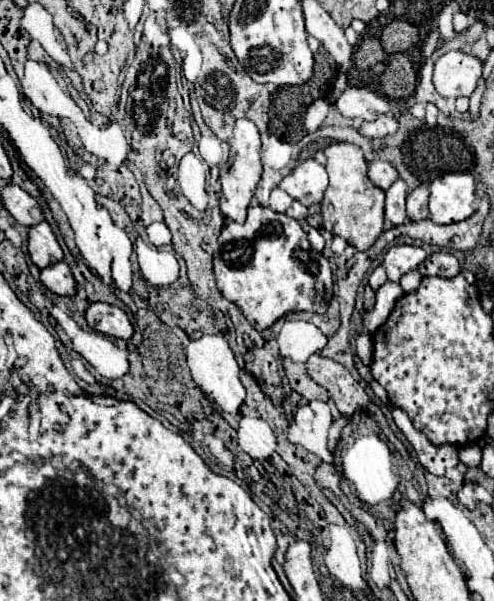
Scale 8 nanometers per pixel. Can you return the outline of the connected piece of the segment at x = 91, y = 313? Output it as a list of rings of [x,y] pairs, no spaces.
[[[95,302],[87,308],[87,324],[105,334],[105,336],[113,336],[113,338],[123,338],[129,340],[133,336],[133,324],[129,322],[129,316],[125,310],[111,306],[111,304],[103,304],[103,302]]]

